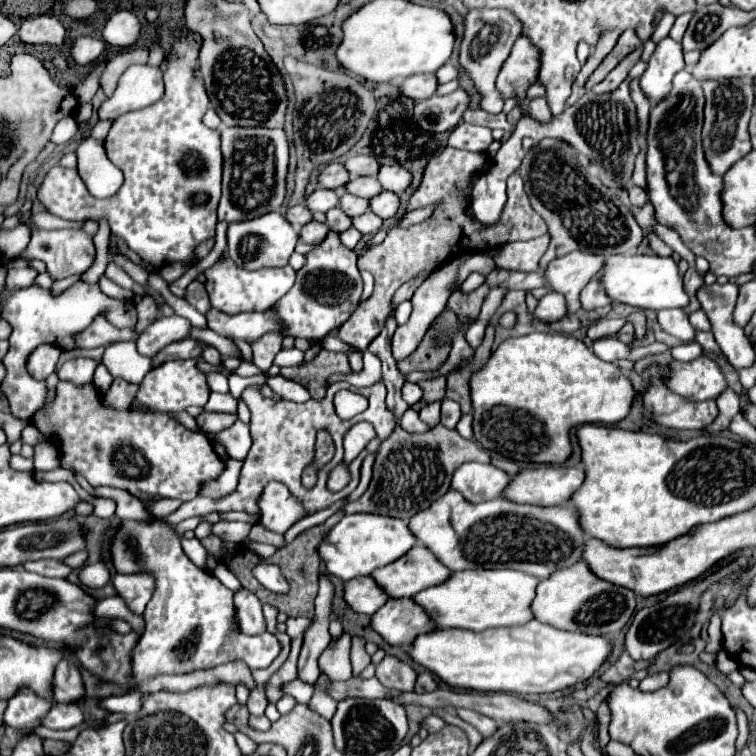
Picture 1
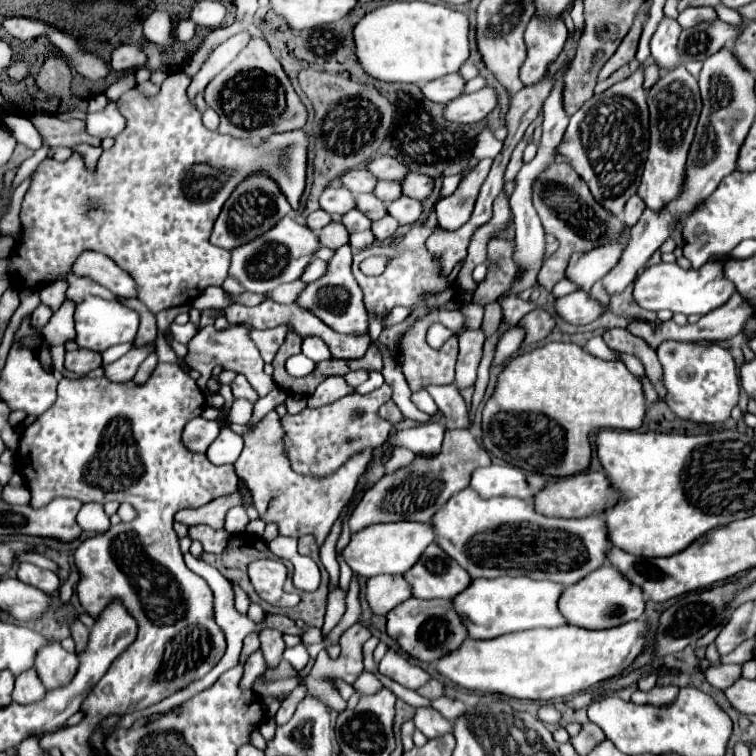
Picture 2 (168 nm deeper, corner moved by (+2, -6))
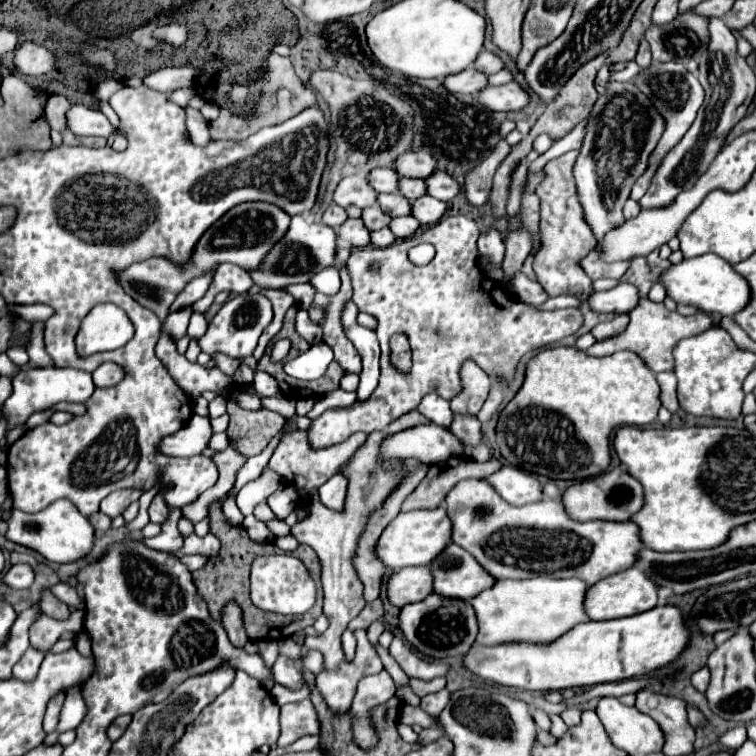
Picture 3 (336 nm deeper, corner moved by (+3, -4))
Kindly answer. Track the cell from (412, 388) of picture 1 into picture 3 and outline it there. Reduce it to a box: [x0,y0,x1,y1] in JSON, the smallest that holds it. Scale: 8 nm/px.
[418,393,452,427]

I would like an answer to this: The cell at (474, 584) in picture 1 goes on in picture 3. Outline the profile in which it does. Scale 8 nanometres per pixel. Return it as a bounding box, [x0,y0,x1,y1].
[470,577,588,645]

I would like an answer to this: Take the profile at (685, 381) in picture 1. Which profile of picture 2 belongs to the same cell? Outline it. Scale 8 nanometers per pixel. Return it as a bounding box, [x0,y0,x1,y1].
[657,341,739,423]

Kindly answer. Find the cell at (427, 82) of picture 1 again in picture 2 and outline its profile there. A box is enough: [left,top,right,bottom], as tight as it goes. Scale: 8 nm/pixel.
[423,73,467,103]

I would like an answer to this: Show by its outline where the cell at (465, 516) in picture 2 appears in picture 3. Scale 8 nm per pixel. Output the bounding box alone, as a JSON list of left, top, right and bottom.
[446,479,642,585]

